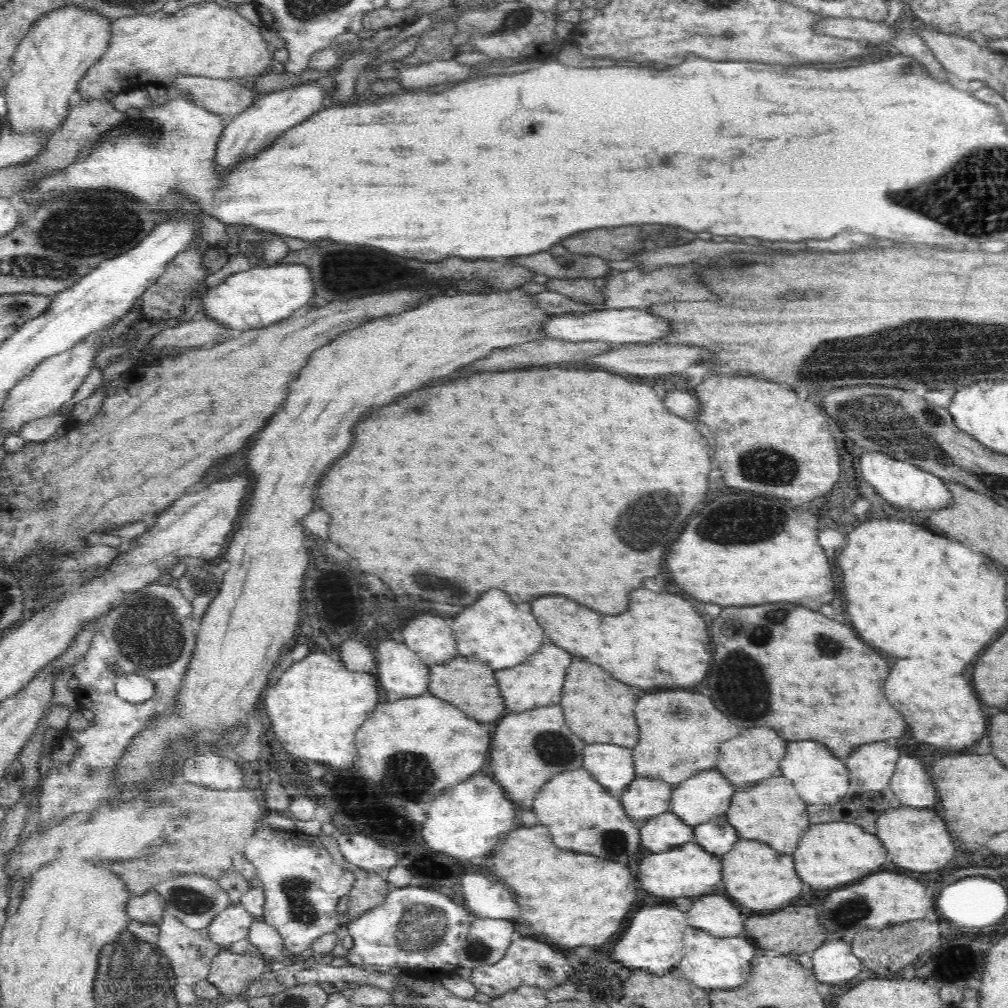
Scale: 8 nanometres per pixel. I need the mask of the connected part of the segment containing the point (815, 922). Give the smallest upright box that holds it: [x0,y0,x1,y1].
[746,906,828,955]

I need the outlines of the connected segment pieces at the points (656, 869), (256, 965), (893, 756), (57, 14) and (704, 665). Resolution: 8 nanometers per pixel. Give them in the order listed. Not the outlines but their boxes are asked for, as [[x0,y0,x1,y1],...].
[[640,843,724,898],[210,948,268,998],[846,742,899,790],[2,3,111,134],[532,588,712,688]]

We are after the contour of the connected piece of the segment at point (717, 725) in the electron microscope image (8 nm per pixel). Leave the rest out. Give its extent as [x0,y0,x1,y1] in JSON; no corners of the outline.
[632,690,740,786]

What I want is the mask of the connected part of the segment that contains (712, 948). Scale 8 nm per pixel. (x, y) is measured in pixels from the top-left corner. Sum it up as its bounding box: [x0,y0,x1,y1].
[676,928,756,990]

